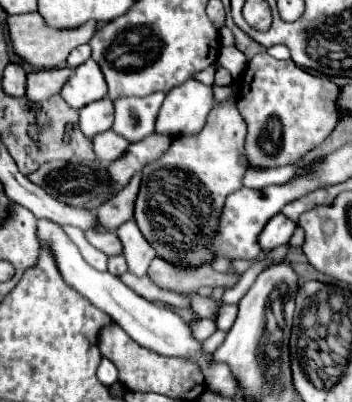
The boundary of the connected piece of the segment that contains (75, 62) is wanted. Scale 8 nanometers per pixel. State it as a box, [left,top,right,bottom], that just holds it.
[67,45,91,67]

